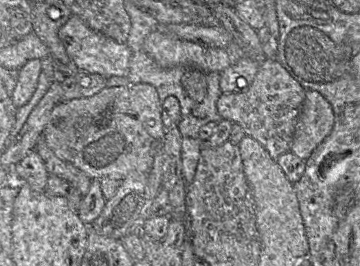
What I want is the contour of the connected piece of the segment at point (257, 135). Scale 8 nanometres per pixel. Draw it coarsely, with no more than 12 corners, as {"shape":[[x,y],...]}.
{"shape":[[264,58],[216,108],[276,160],[290,151],[306,89]]}

